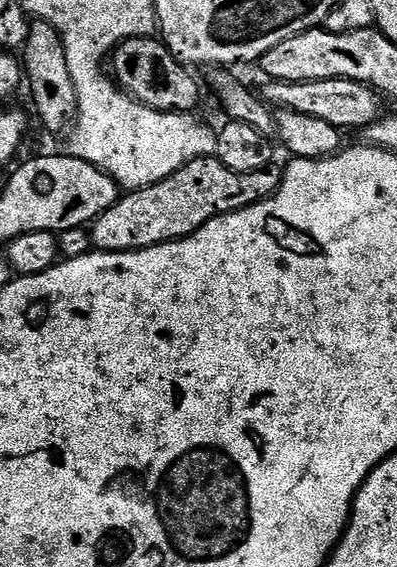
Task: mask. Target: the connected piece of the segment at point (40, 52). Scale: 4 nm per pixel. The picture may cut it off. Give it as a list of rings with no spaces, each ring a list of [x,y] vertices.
[[[34,19],[30,23],[30,32],[20,51],[24,64],[24,75],[28,80],[28,91],[34,98],[34,107],[38,110],[38,119],[51,131],[61,136],[69,132],[78,118],[76,85],[72,85],[72,73],[68,73],[68,57],[64,57],[62,34],[45,19]]]

